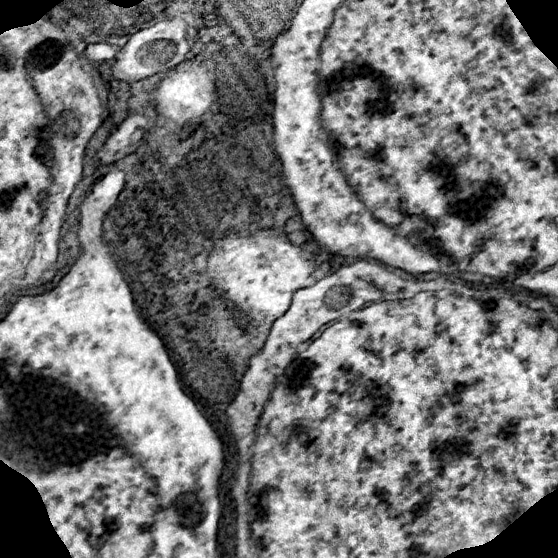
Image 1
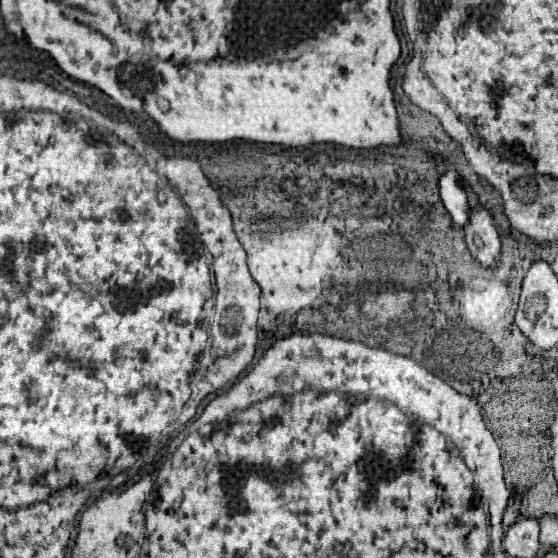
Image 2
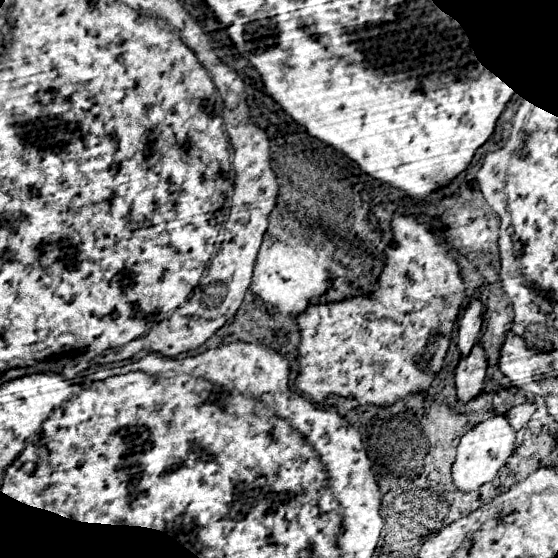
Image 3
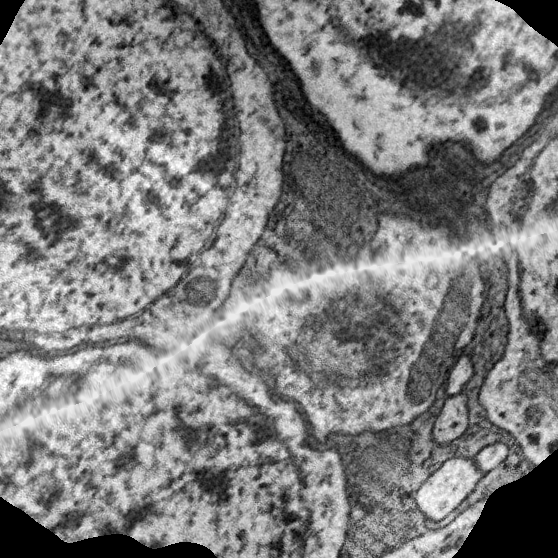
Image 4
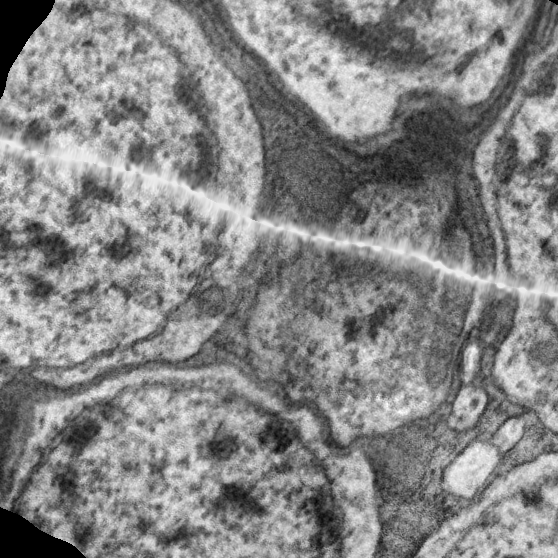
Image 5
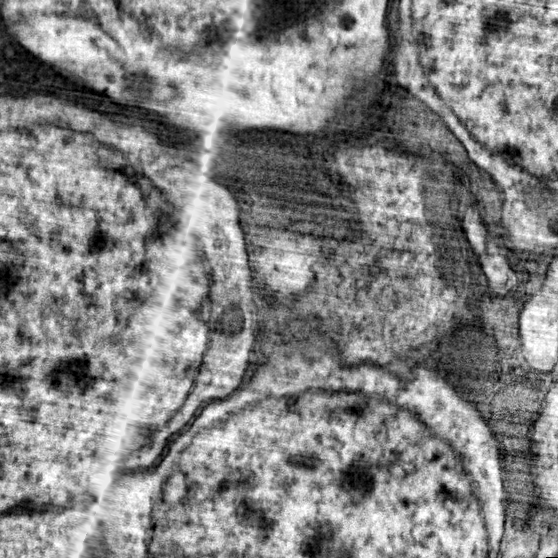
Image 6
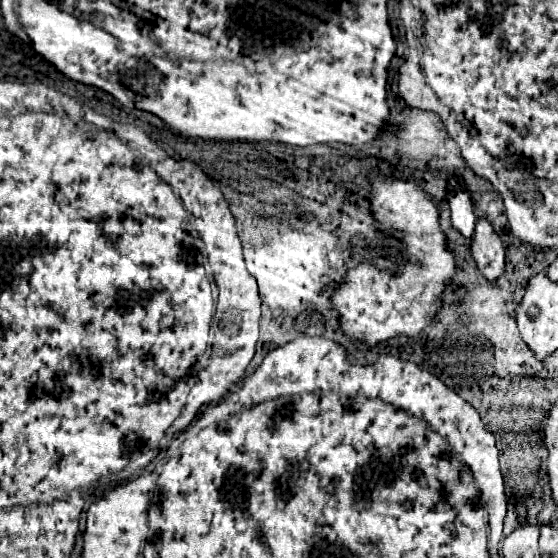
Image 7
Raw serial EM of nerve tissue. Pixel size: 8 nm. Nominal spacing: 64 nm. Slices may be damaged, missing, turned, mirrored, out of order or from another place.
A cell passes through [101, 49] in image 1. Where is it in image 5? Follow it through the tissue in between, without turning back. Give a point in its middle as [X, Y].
[507, 437]

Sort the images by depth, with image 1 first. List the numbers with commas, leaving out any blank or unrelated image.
1, 2, 7, 3, 6, 4, 5

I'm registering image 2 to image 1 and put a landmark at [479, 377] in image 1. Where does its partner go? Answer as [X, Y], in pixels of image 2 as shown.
[88, 394]

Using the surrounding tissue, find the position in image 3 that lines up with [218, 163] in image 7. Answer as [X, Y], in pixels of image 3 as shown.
[285, 148]

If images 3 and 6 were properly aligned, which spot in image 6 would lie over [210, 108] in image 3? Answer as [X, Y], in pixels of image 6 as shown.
[131, 173]

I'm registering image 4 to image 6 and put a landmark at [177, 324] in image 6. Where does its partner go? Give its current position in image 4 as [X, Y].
[161, 259]

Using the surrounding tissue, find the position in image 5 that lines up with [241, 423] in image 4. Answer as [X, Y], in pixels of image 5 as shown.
[263, 431]

